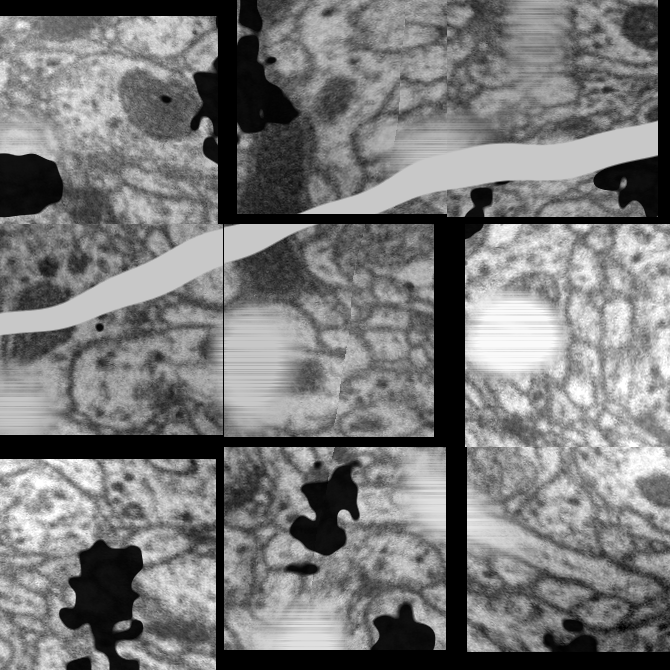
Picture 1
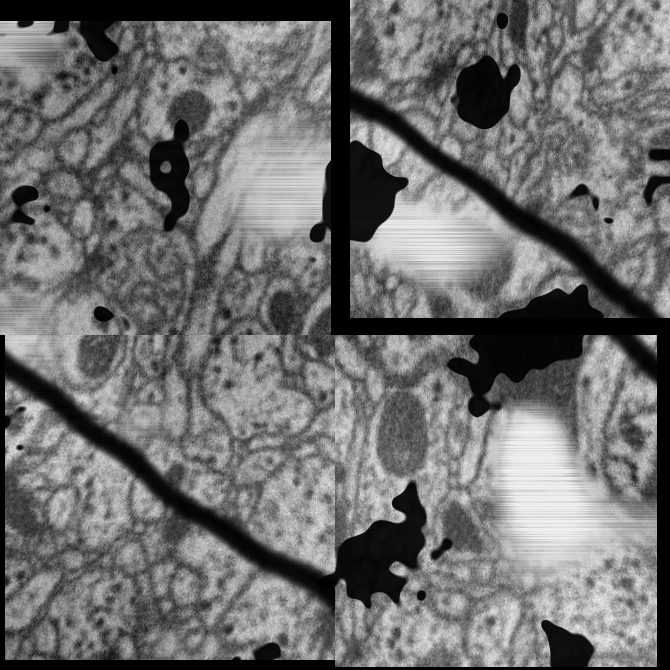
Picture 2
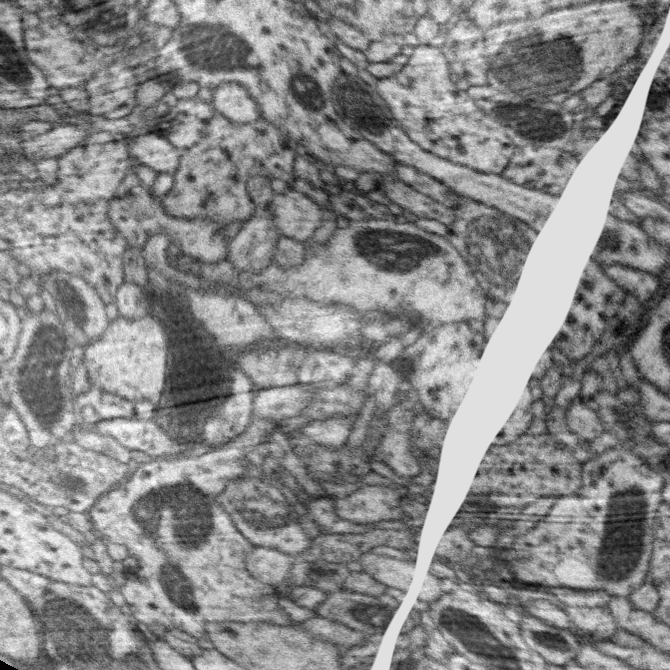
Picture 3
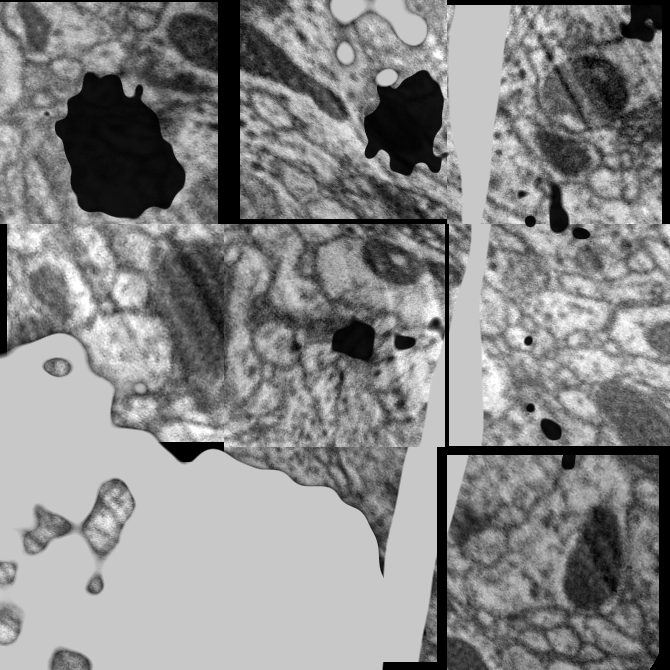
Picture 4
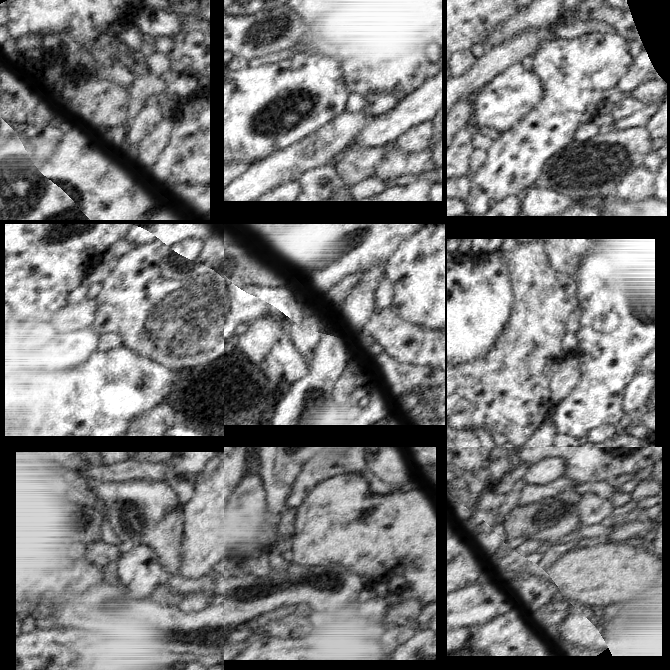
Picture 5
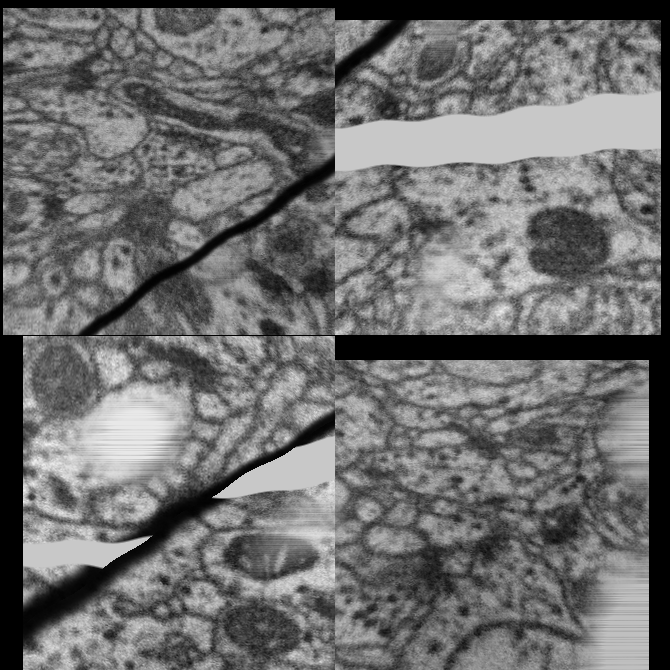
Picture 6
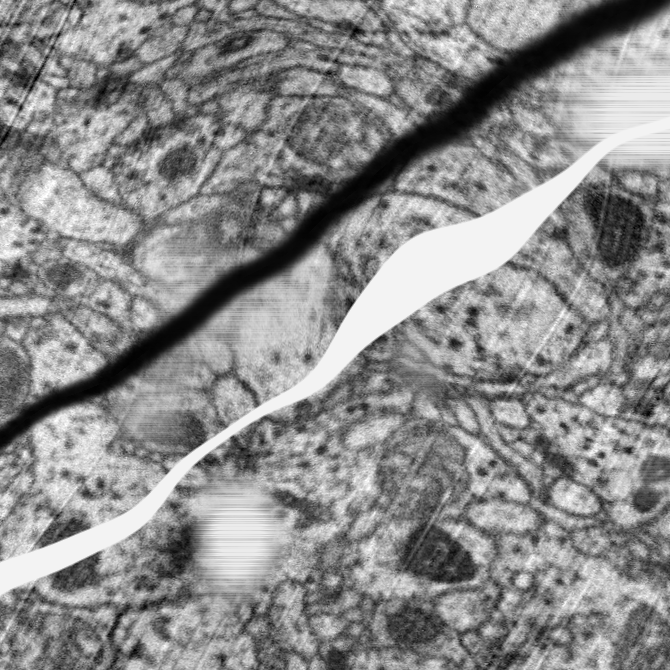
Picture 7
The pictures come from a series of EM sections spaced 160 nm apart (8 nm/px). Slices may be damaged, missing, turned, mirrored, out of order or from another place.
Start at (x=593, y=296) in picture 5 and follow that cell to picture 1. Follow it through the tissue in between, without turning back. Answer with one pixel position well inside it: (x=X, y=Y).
(x=662, y=375)

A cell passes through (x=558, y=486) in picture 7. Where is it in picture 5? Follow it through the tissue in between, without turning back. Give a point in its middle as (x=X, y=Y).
(x=510, y=94)

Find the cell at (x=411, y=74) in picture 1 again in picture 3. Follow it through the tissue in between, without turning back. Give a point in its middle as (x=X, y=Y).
(x=269, y=566)

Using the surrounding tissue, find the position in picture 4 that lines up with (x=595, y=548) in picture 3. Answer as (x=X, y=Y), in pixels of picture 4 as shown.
(x=578, y=557)

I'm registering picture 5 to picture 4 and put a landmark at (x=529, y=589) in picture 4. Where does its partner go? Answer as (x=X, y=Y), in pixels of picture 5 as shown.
(x=619, y=363)

